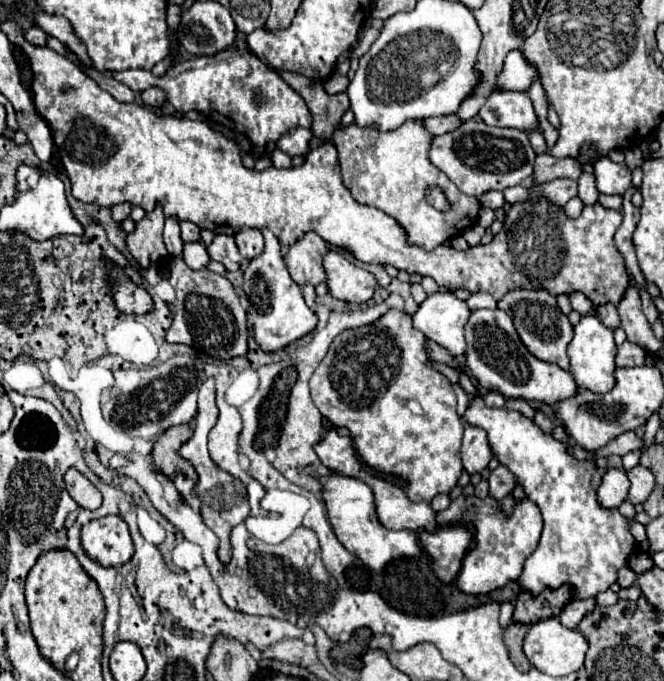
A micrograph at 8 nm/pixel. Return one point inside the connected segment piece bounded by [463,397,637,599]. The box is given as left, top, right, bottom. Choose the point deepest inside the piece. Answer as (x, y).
(583, 544)

